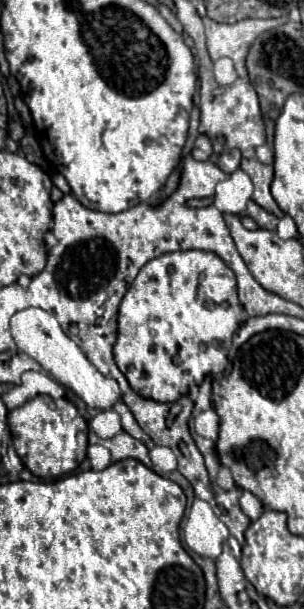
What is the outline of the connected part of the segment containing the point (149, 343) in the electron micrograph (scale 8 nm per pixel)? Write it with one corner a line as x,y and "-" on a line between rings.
185,250
149,260
133,280
119,306
119,328
113,356
131,388
149,400
175,402
189,392
191,384
201,384
207,374
219,374
227,366
231,338
243,322
243,308
237,300
233,270
211,252

